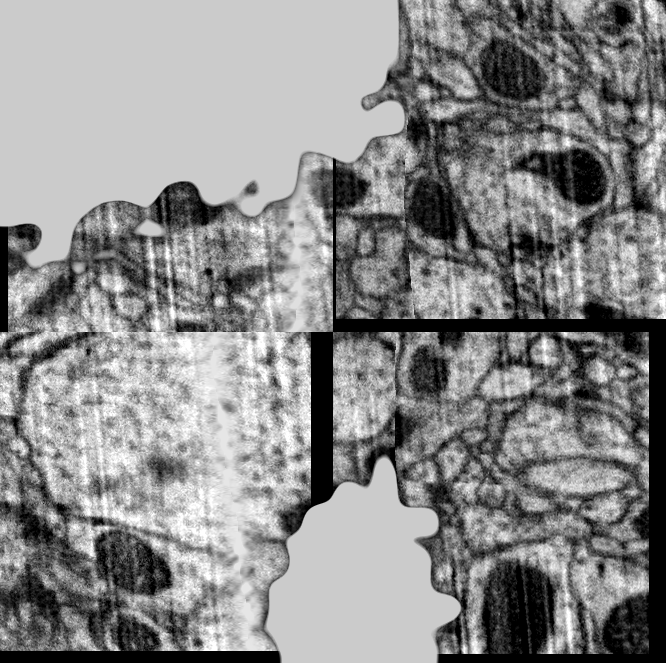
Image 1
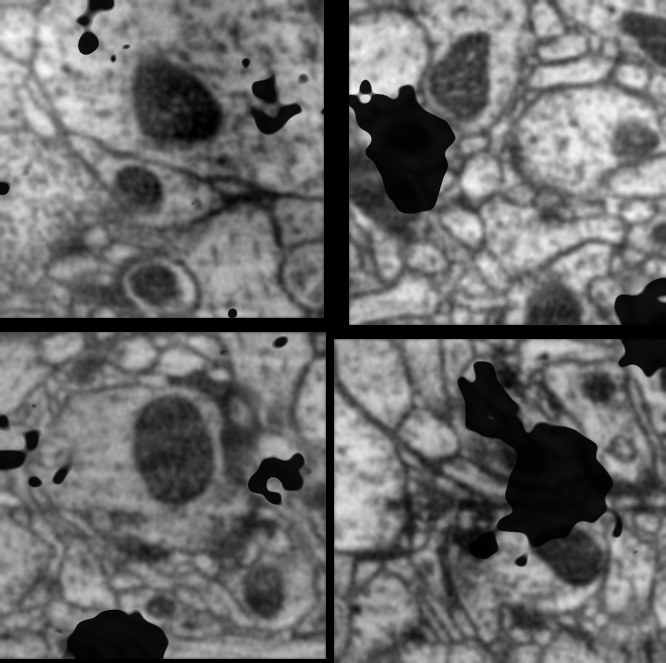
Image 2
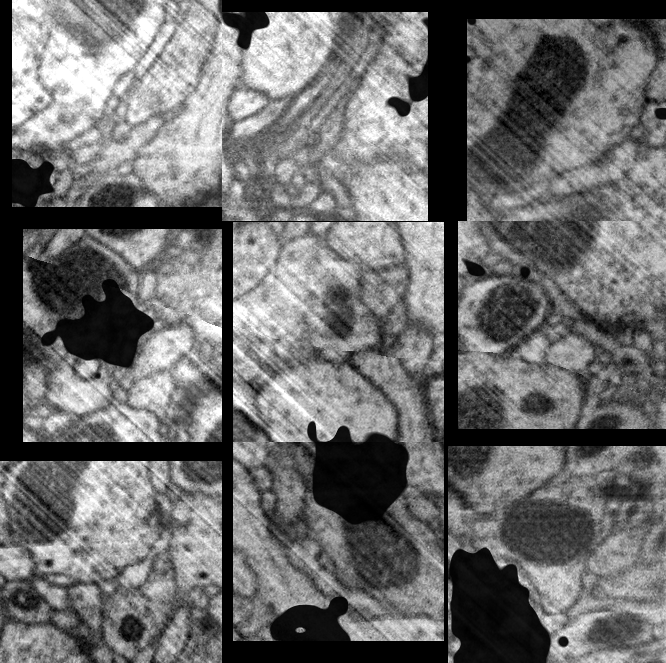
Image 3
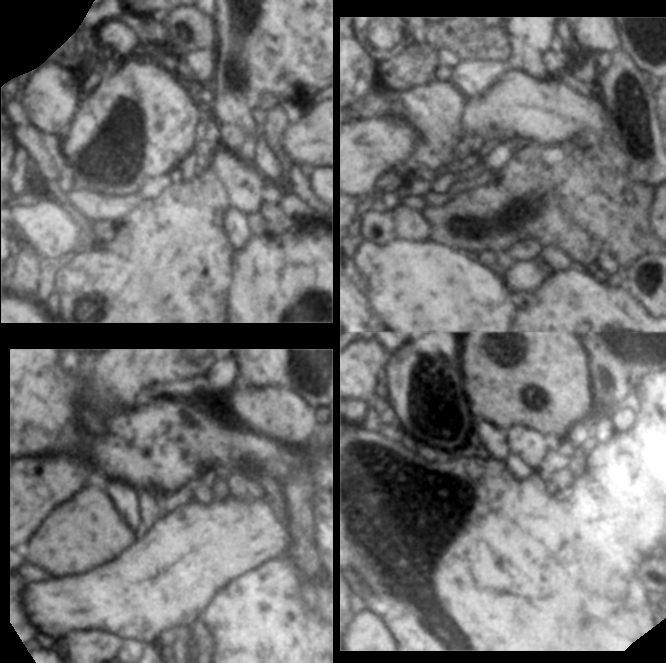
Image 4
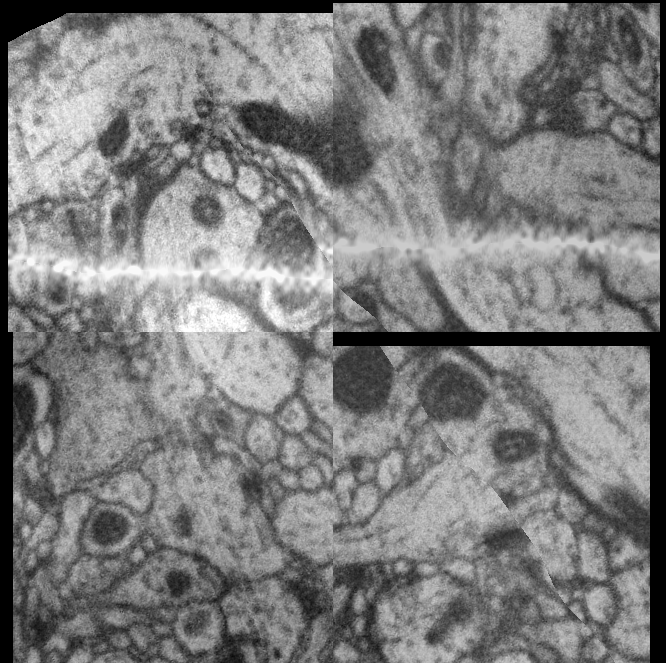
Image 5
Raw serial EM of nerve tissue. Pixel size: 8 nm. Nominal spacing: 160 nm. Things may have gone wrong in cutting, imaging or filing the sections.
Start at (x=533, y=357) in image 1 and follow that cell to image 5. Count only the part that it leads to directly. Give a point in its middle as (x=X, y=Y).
(x=368, y=498)

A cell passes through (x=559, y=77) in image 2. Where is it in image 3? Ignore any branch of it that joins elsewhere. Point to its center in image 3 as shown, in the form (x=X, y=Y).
(x=58, y=292)

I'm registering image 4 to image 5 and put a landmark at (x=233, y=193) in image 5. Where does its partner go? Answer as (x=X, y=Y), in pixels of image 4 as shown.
(x=508, y=427)

